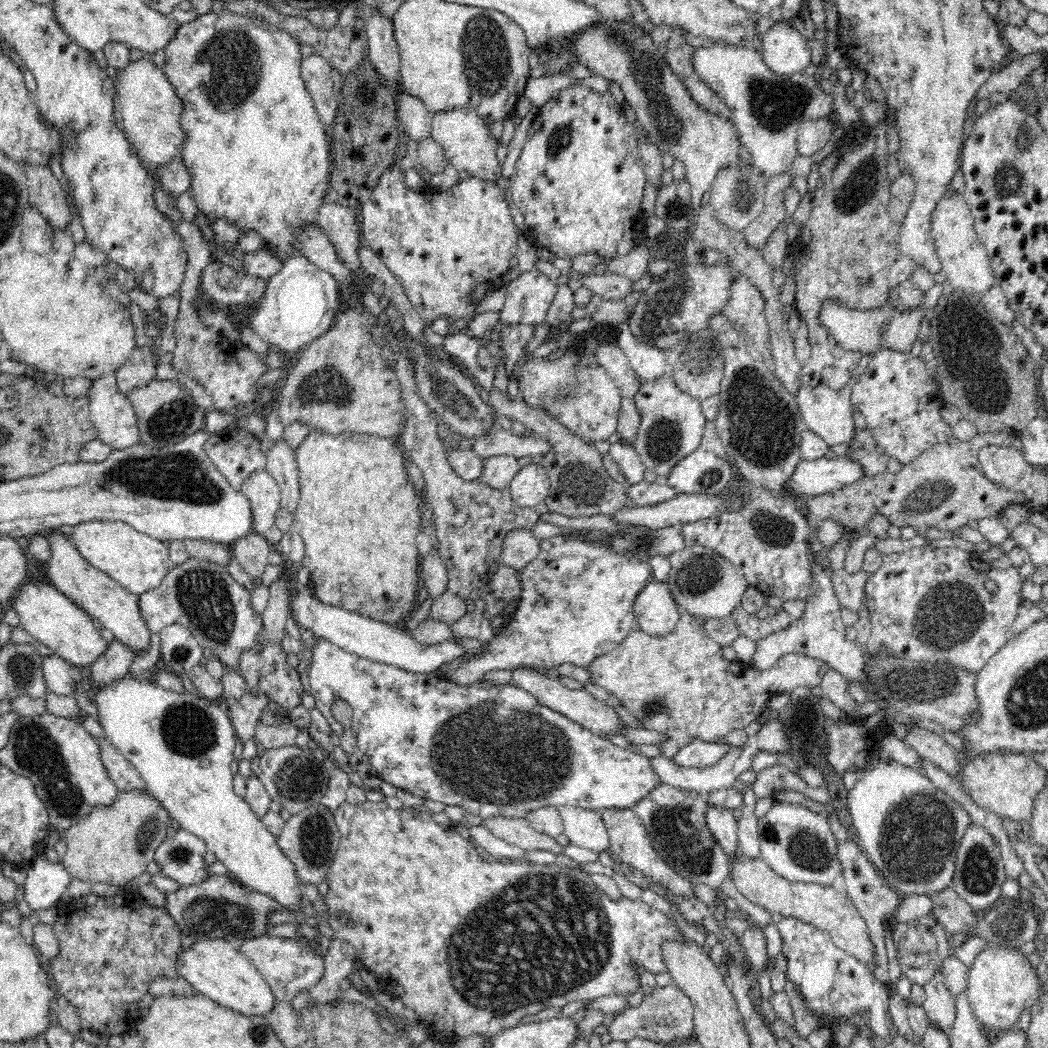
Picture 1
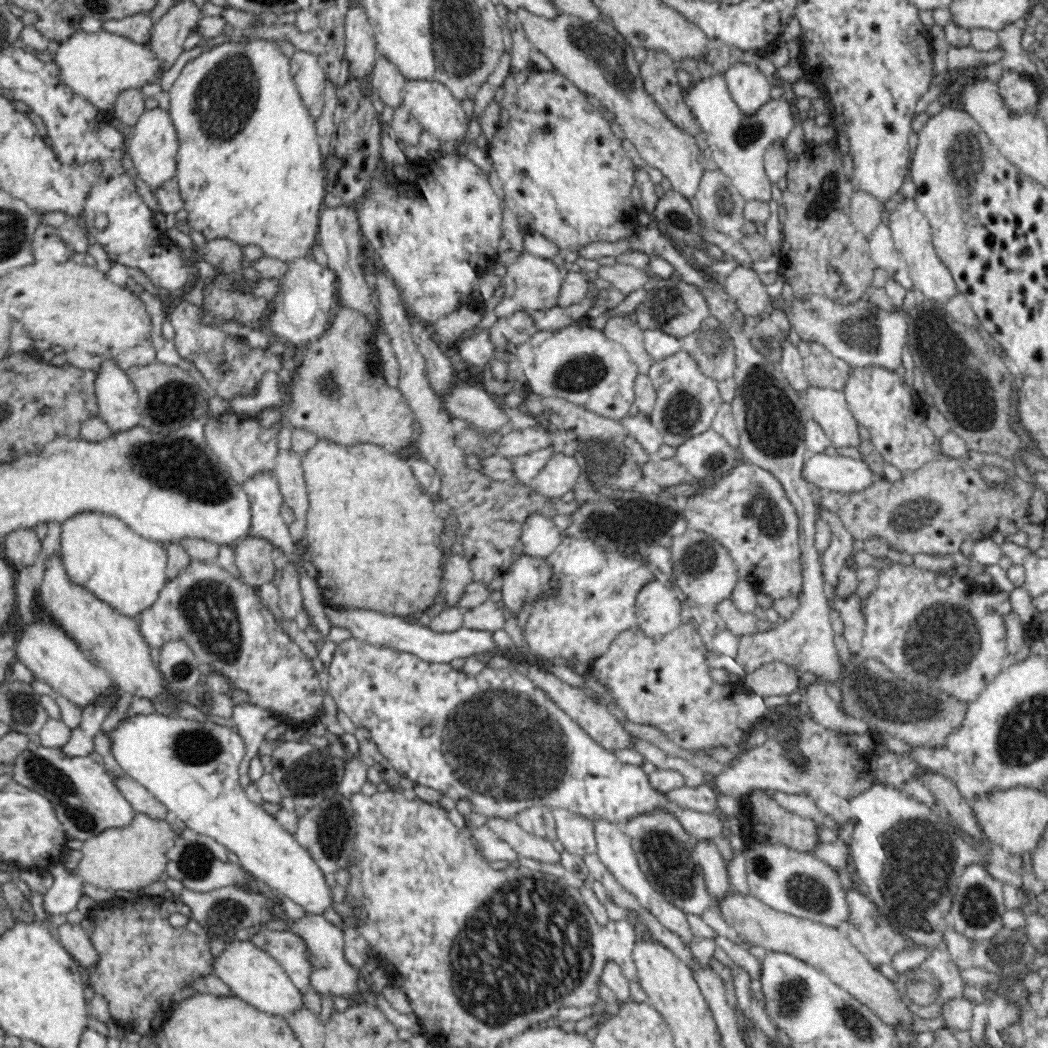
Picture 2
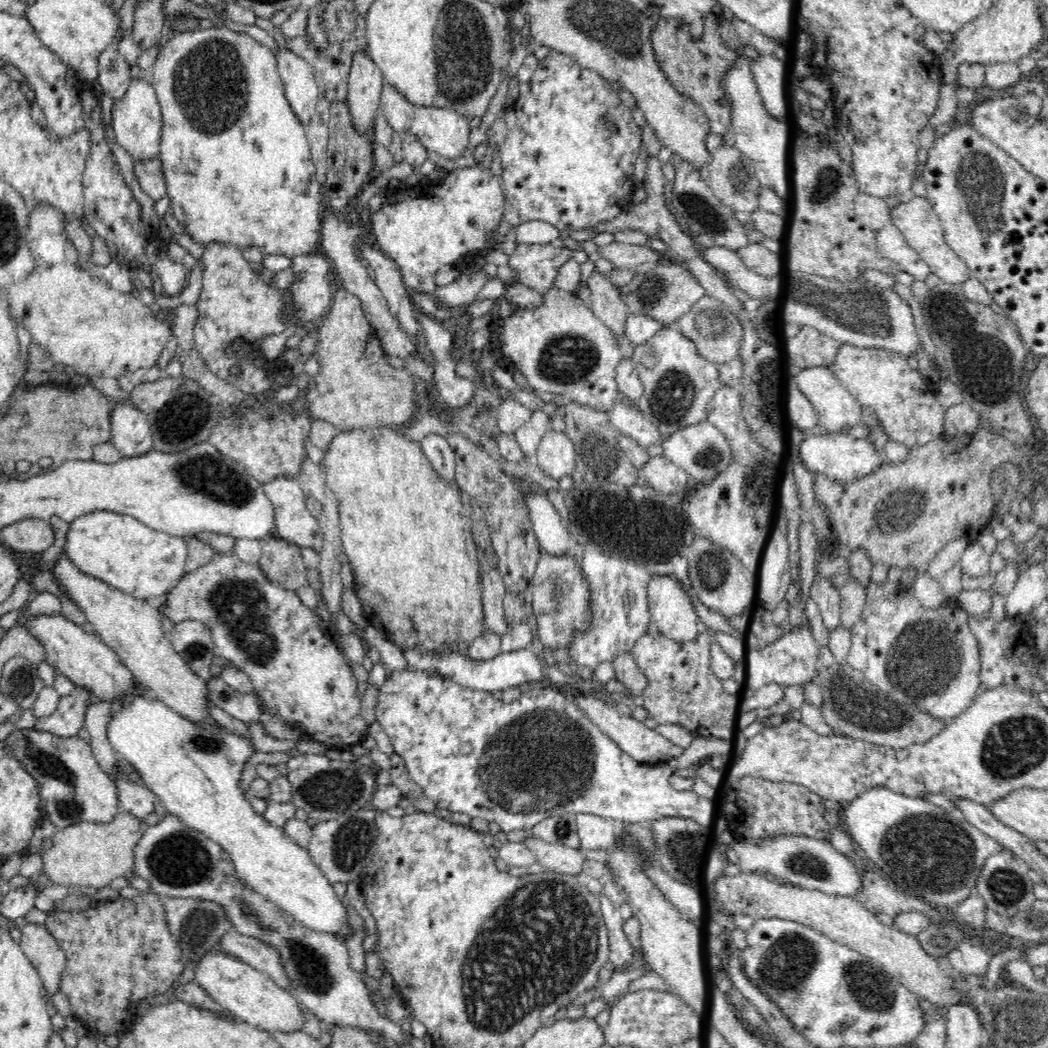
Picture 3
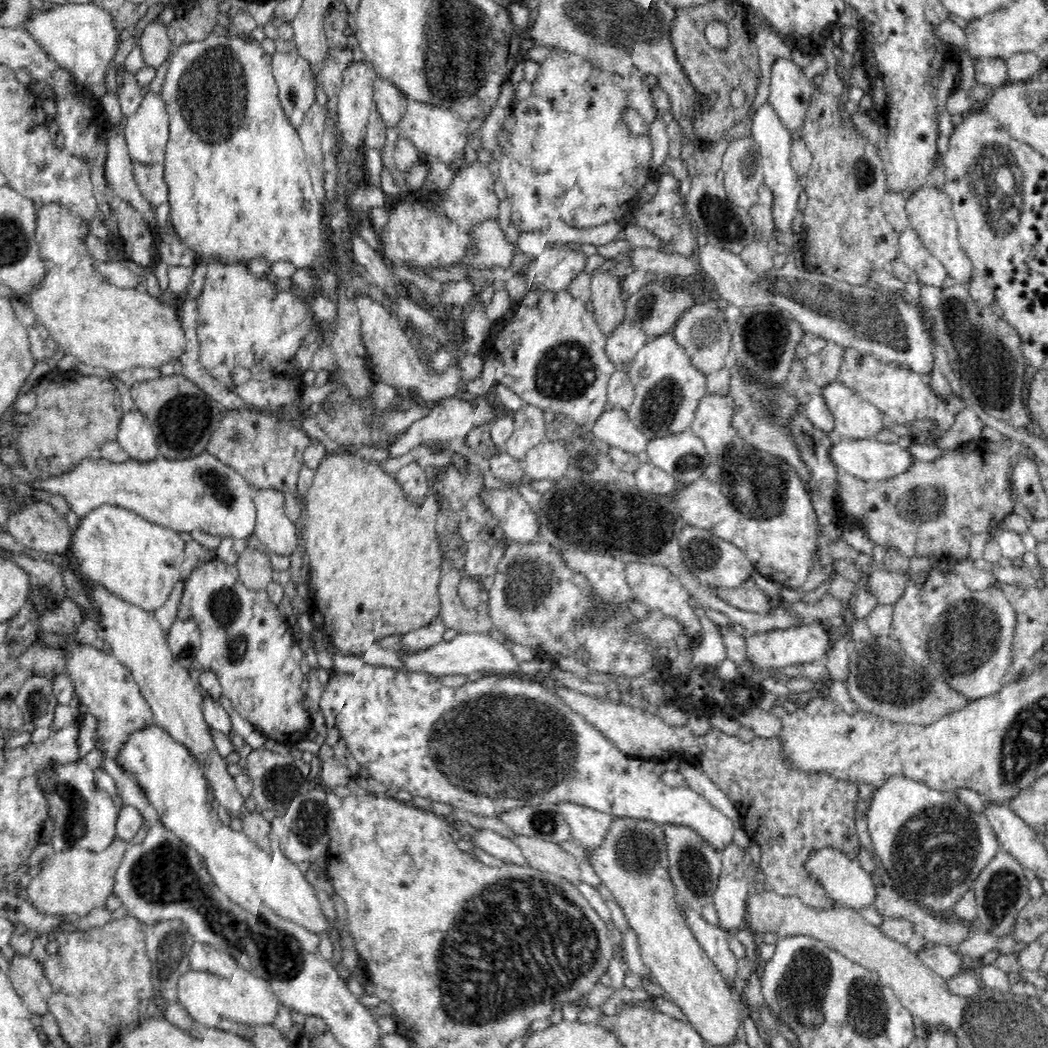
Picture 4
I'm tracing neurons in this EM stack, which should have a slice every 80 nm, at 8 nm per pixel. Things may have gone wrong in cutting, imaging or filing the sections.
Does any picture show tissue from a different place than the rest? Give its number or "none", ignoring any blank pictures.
none

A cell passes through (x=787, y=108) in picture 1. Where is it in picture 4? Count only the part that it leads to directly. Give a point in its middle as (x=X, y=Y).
(x=774, y=140)

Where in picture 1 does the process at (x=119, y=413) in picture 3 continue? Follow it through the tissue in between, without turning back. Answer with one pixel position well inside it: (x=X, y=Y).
(x=114, y=416)

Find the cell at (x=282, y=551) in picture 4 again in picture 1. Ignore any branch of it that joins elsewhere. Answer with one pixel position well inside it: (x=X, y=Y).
(x=261, y=489)

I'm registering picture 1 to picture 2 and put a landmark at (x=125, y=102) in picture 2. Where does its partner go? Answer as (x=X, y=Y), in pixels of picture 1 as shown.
(x=110, y=49)

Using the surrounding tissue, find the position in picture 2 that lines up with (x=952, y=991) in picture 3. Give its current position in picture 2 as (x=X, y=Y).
(x=931, y=1039)

